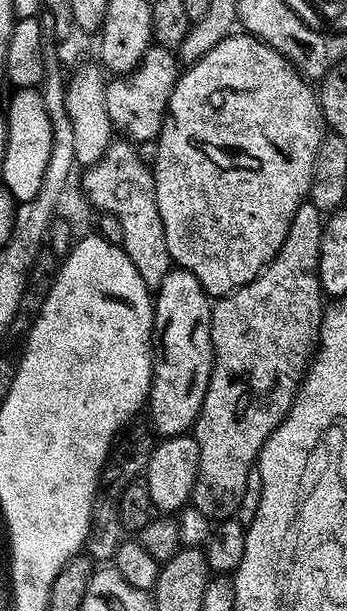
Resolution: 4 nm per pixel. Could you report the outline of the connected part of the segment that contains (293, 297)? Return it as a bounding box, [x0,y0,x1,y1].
[191,200,325,520]

